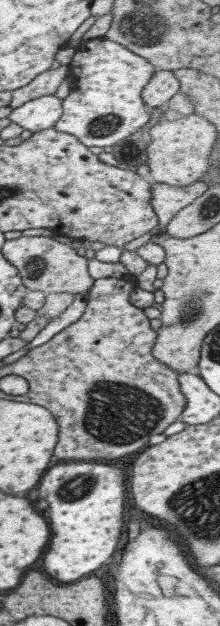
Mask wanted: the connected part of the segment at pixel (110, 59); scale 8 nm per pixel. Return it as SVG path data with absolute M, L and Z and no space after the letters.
M103 36L81 42L69 67L73 82L71 92L62 100L62 115L55 123L55 128L59 132L76 136L87 147L100 146L105 148L105 146L112 147L120 140L129 138L134 132L147 124L150 119L150 109L142 99L142 91L157 68L146 58Z

